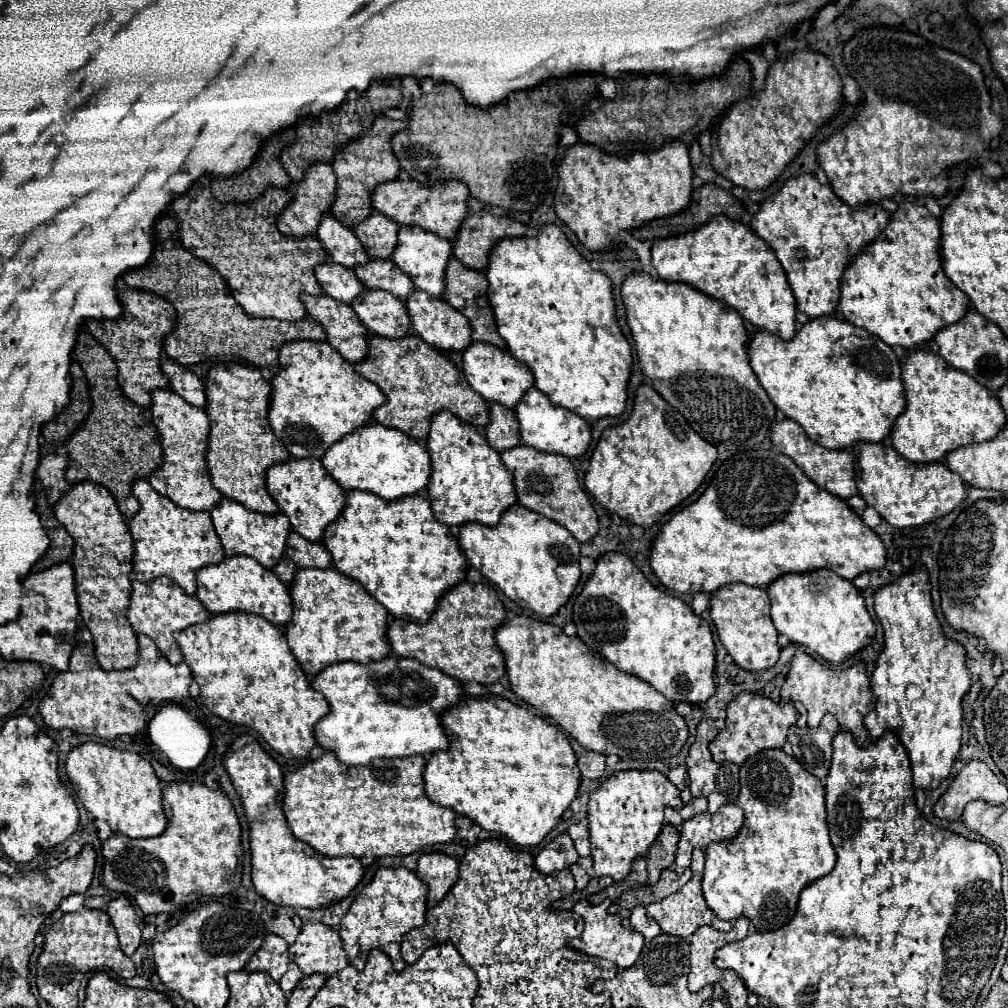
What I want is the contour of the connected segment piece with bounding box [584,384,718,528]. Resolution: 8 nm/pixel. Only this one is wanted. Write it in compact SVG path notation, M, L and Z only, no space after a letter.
M648 384L636 390L632 416L622 424L604 430L586 472L588 492L620 518L650 528L666 512L696 492L714 466L718 452L704 442L662 396Z

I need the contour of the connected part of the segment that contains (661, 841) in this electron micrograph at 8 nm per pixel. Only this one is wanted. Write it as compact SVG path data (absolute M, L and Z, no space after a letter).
M664 826L654 848L650 848L646 862L648 862L648 884L654 886L662 874L662 870L672 868L676 856L676 844L680 840L680 832L674 826Z

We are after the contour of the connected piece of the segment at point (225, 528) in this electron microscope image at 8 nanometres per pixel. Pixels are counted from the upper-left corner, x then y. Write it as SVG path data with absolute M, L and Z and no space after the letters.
M222 498L220 504L210 512L216 532L222 540L224 552L226 556L252 556L254 560L258 560L264 568L274 568L280 558L284 556L286 550L286 538L290 534L290 522L288 516L278 512L274 516L266 516L260 512L252 512L246 510L242 504L230 500L230 498Z

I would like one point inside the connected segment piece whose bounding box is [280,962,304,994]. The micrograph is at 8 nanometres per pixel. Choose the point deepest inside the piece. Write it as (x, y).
(294, 975)

